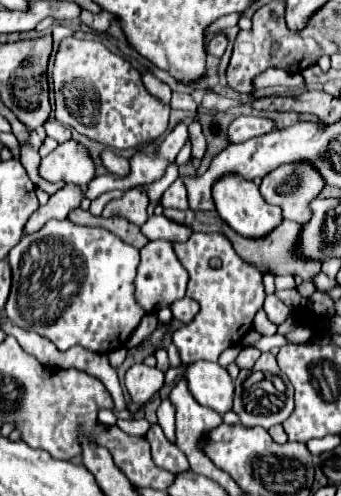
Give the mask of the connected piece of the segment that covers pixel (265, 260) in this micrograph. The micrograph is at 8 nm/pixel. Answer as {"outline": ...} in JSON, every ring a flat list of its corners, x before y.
{"outline":[[163,210,163,216,167,216,169,220,177,222,177,224,183,224,183,226,189,226,191,230,195,232,221,232,225,234,235,252,251,266,259,268,259,270,267,270,269,274,299,274,303,280,311,280,319,270,321,270,321,262,319,260,313,260,313,258,305,258,301,256,299,252,299,240,301,240,301,232,303,232,303,224,297,224,297,222,291,222,291,220,283,220,283,226,277,226,275,228,275,234,271,234,271,238,263,238,263,242,255,242,255,240,249,240,249,238,243,238,239,234,235,234,227,222,223,222,223,218,217,216,211,216,211,222,199,222,197,214,193,210]]}

